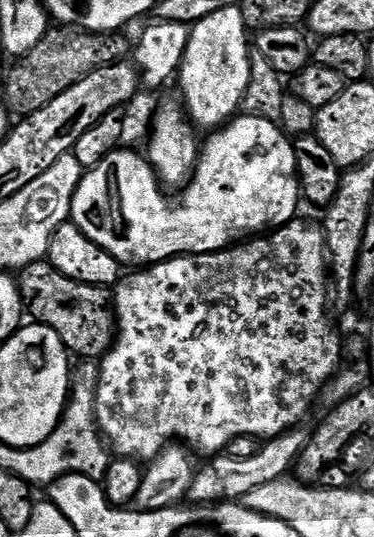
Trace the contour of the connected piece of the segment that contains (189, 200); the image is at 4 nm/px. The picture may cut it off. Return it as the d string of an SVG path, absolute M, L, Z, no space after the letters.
M237 115L210 137L213 138L206 145L204 142L200 146L196 168L184 186L181 201L165 198L166 190L156 170L142 154L140 157L129 149L118 147L82 176L73 196L71 221L83 236L110 253L122 266L148 267L182 255L218 253L254 235L280 229L298 216L297 204L302 204L303 198L294 142L278 122L254 115Z

